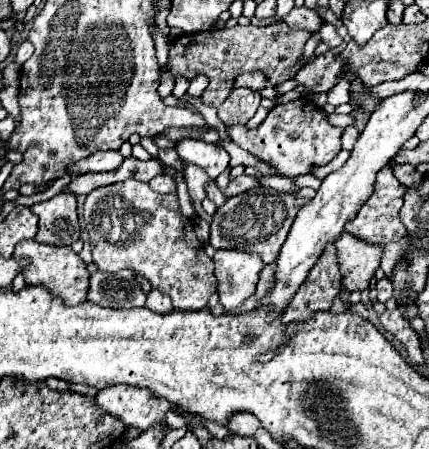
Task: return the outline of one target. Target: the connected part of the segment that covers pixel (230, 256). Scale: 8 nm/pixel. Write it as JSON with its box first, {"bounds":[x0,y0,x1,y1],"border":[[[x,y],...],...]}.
{"bounds":[212,250,262,310],"border":[[[216,250],[212,256],[216,264],[218,296],[226,310],[238,308],[256,290],[262,260],[256,254],[242,254],[240,250]]]}

